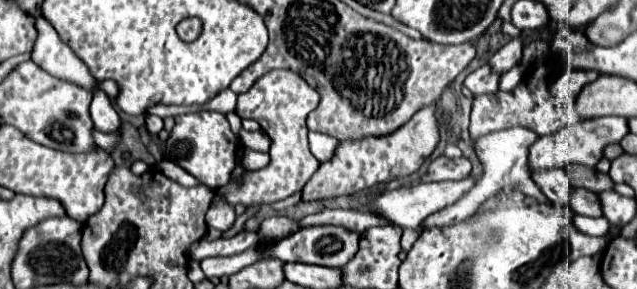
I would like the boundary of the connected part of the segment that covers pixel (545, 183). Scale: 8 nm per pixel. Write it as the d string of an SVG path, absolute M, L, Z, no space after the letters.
M541 169L531 173L531 179L541 189L541 193L551 201L559 205L569 205L569 191L571 183L567 179L565 169Z

